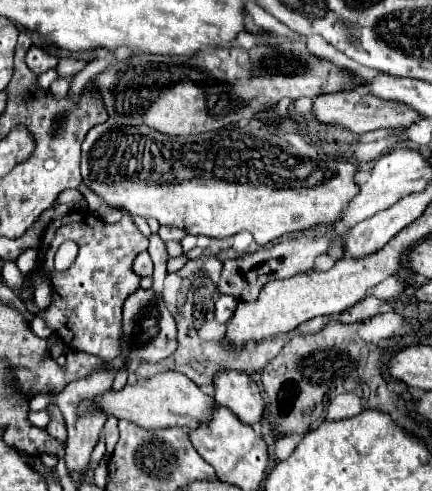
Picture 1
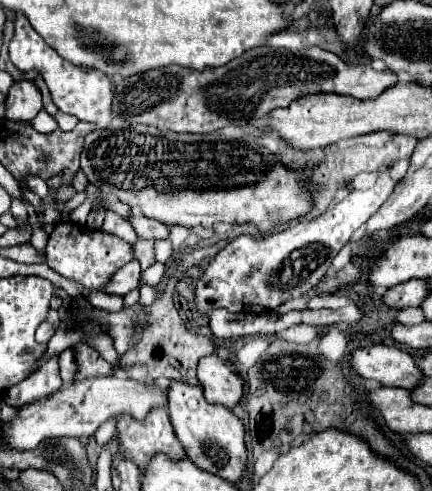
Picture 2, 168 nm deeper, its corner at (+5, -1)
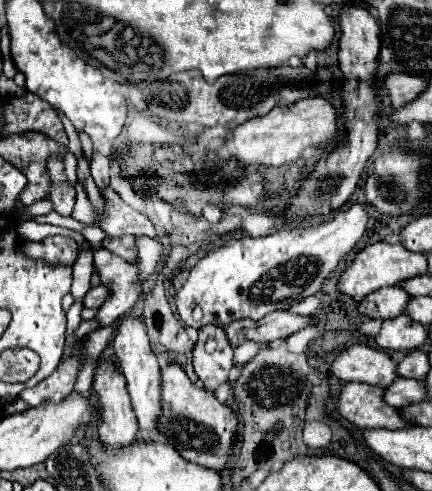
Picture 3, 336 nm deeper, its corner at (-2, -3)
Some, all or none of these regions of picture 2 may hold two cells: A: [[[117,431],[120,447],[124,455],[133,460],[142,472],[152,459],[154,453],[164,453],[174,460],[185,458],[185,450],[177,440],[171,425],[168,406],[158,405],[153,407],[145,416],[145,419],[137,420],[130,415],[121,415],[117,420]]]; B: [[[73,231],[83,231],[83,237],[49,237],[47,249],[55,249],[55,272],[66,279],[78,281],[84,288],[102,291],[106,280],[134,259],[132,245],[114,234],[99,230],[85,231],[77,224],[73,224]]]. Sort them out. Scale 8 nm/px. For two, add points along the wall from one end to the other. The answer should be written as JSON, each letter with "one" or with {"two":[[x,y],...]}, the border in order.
{"A":"one","B":"one"}

